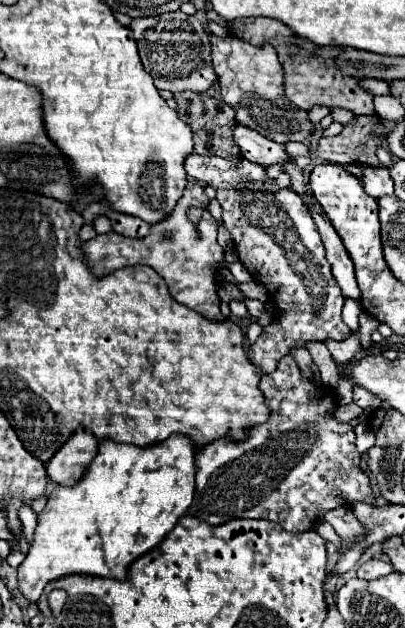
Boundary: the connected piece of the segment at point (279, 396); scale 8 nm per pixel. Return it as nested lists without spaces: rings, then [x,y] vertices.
[[[287,355],[279,361],[277,369],[261,377],[261,389],[265,403],[271,411],[269,419],[261,425],[247,429],[245,439],[215,439],[203,445],[197,459],[197,489],[189,507],[189,515],[199,517],[211,525],[221,525],[229,519],[267,519],[279,523],[289,533],[301,533],[315,529],[323,511],[335,507],[351,507],[353,501],[373,503],[373,491],[369,477],[361,471],[361,455],[355,451],[355,433],[347,423],[339,423],[333,417],[337,395],[327,387],[317,387],[305,379],[297,363]]]

